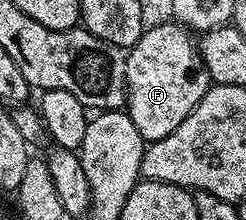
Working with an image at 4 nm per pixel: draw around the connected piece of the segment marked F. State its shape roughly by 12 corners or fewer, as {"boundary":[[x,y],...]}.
{"boundary":[[177,22],[126,56],[128,119],[171,134],[212,84]]}

